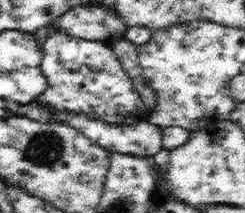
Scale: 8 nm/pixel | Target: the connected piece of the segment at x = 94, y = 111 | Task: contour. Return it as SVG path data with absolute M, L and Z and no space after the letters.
M54 32L41 49L40 71L44 74L44 88L25 105L44 110L51 119L50 123L70 126L70 119L82 114L95 123L132 126L151 117L152 110L120 63L119 56L102 42Z

